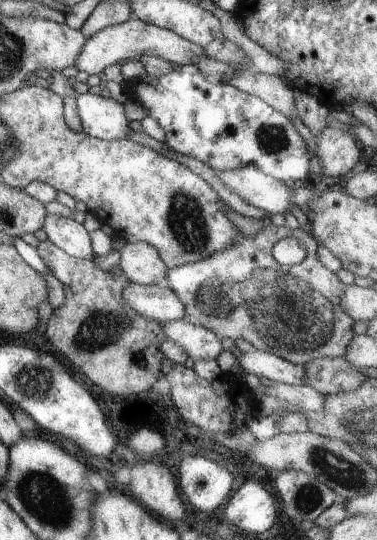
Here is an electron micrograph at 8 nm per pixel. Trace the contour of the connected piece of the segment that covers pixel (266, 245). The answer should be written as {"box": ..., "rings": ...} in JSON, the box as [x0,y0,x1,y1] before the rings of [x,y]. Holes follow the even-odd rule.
{"box":[165,224,356,366],"rings":[[[273,224],[264,226],[255,236],[239,232],[231,247],[167,272],[165,285],[184,303],[185,318],[213,330],[219,337],[246,340],[252,343],[254,349],[275,354],[295,365],[305,366],[320,357],[344,357],[356,336],[352,329],[355,320],[343,309],[341,303],[346,285],[335,272],[319,261],[317,250],[320,244],[312,232],[301,226],[290,229]],[[286,237],[296,237],[306,247],[307,257],[299,265],[281,265],[272,256],[272,247]]]}

